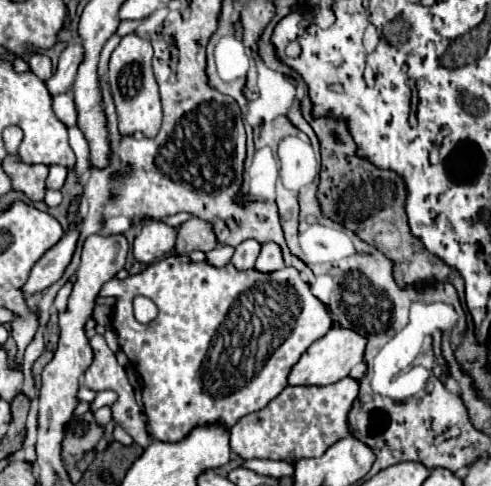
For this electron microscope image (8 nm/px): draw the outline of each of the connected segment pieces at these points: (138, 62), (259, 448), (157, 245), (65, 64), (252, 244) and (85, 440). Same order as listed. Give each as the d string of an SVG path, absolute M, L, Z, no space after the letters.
M127 34L121 38L119 46L113 50L109 60L109 84L111 94L119 114L119 130L123 134L141 132L145 138L157 136L161 128L161 102L159 102L159 88L151 70L151 56L153 48L147 38L137 34Z
M343 378L329 386L287 386L279 396L275 396L263 410L243 416L229 432L229 446L231 452L239 454L241 458L271 458L271 460L283 460L289 464L295 464L301 458L315 458L321 456L331 444L341 440L349 434L347 426L347 412L351 410L355 398L357 398L359 386L353 378Z
M147 220L133 242L133 256L141 264L153 264L173 252L177 228L159 220Z
M79 42L69 44L63 50L63 54L59 58L59 64L57 64L57 70L45 82L51 96L57 96L57 94L63 94L63 92L71 90L71 84L75 80L75 74L77 74L77 68L79 68L81 60L83 60L83 48L81 48Z
M245 240L241 242L237 248L235 248L235 254L231 258L231 264L237 268L237 270L249 270L253 268L257 256L259 256L259 250L261 250L261 244L255 242L255 240Z
M91 412L75 416L65 426L65 440L61 442L61 458L65 460L65 466L67 468L75 466L85 456L85 452L97 446L101 438L103 438L103 428L95 424Z

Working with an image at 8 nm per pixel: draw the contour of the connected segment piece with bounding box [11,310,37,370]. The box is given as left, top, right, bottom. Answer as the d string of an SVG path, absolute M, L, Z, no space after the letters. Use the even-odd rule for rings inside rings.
M11 310L15 314L15 320L11 324L11 336L17 342L17 354L15 354L15 368L21 368L19 354L23 354L25 346L33 340L37 330L37 314L35 310Z

